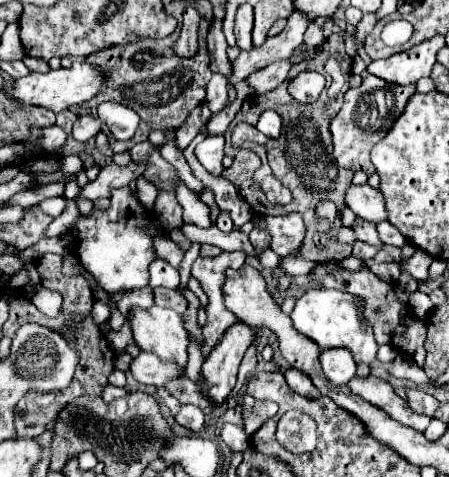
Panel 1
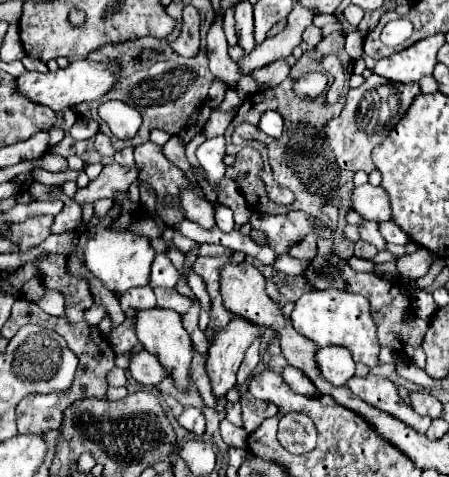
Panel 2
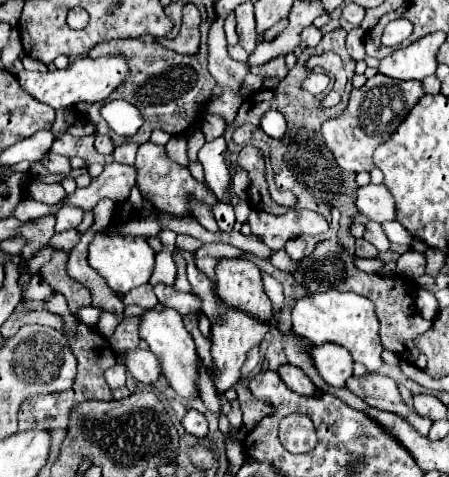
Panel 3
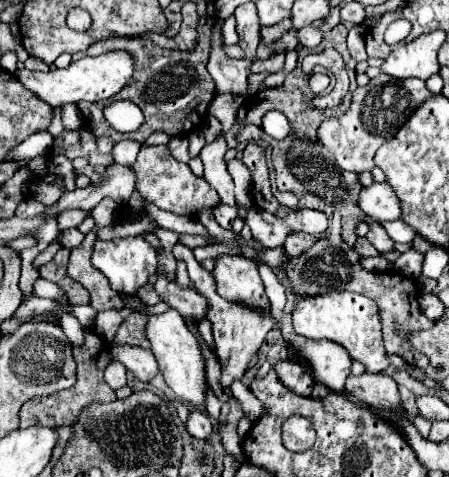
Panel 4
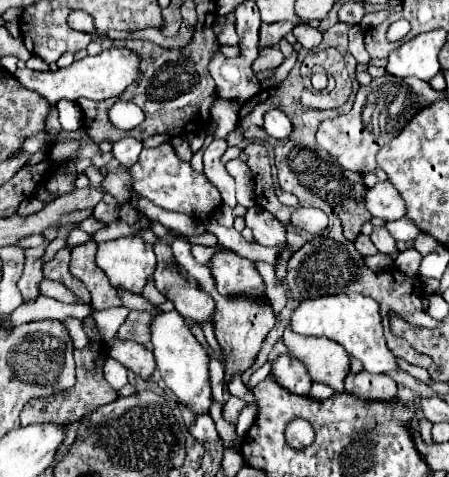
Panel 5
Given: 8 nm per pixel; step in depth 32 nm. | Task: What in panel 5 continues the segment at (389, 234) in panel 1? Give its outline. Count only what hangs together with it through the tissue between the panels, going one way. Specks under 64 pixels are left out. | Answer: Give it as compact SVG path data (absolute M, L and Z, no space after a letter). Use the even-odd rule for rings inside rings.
M400 218L400 220L396 220L396 222L388 222L386 224L386 228L392 232L392 236L400 242L400 240L404 240L404 242L408 242L408 240L414 240L422 230L410 220L410 218Z

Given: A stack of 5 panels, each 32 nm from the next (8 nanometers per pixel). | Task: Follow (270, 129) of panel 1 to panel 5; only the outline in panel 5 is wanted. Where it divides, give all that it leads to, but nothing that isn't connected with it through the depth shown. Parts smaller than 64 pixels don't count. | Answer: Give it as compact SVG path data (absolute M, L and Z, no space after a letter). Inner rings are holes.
M272 108L264 116L264 130L276 140L284 140L284 138L288 138L292 134L294 126L292 126L290 118L282 110Z

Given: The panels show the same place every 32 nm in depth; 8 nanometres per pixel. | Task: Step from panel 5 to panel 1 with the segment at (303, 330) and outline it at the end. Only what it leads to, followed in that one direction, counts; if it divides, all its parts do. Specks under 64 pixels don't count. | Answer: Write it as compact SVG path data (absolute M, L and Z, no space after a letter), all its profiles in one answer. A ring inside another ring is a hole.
M314 288L304 292L290 314L294 328L314 340L322 350L324 348L348 348L354 356L354 360L360 364L372 366L376 362L378 344L374 338L374 328L364 316L364 302L358 296L350 296L348 292L340 290L326 290L326 288Z

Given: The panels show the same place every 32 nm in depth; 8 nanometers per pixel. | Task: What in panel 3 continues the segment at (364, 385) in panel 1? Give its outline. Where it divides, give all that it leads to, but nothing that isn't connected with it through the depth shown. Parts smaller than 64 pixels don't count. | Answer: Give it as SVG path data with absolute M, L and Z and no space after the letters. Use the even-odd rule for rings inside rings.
M364 374L364 376L350 376L346 382L346 388L362 398L368 406L374 406L378 410L388 410L398 416L404 416L422 436L428 436L428 430L432 422L428 418L418 416L416 412L410 412L406 404L400 398L398 386L392 378L380 376L380 374Z

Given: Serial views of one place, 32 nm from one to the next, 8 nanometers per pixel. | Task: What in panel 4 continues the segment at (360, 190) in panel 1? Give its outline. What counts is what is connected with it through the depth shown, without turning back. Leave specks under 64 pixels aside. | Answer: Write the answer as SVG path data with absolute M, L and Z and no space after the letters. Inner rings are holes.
M386 182L364 188L360 196L360 208L364 208L364 212L378 222L398 220L402 216L402 202Z

